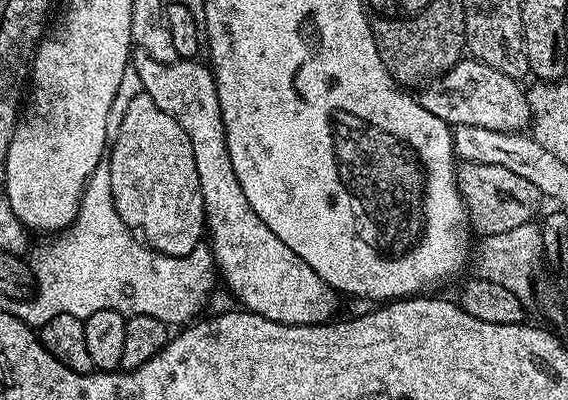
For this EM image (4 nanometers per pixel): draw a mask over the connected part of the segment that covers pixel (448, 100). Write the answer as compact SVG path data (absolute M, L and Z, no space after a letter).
M463 57L455 67L449 67L443 75L425 84L426 92L420 95L420 102L428 113L454 127L480 125L482 129L525 132L531 126L530 103L526 91L518 87L521 87L519 80L496 73L496 69L478 59Z

